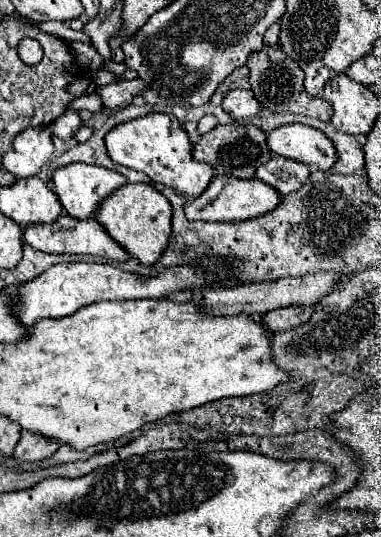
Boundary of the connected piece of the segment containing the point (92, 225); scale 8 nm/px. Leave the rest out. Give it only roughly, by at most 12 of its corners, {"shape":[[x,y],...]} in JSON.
{"shape":[[60,215],[28,225],[24,243],[44,253],[126,261],[96,219]]}

